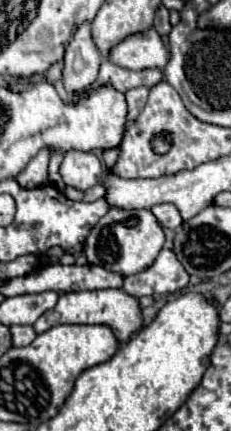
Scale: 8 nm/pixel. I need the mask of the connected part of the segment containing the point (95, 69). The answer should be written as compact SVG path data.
M83 23L65 51L65 65L63 65L63 85L69 95L79 89L85 89L95 83L101 65L101 55L91 39L89 23Z

